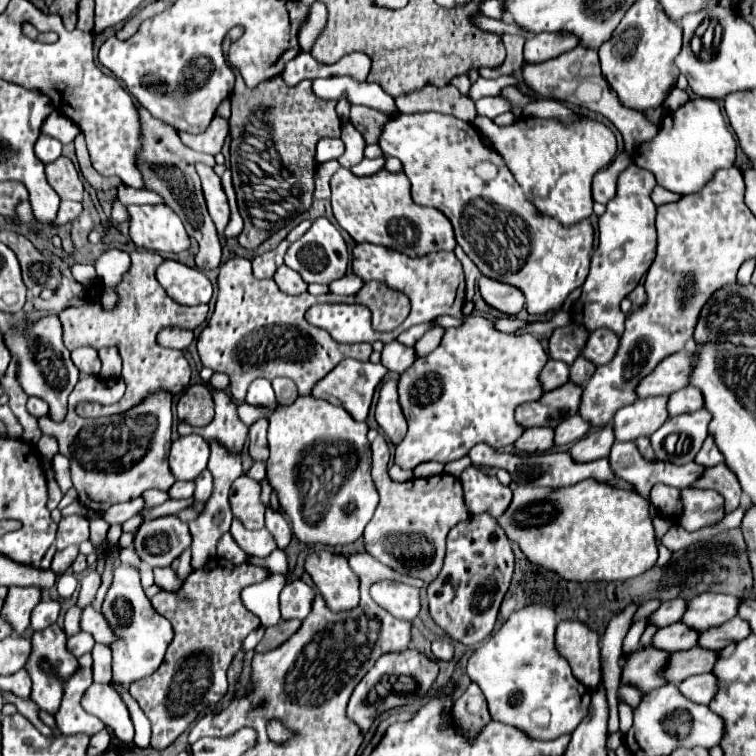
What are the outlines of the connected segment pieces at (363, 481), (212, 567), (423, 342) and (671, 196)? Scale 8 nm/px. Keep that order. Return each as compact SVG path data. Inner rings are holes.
M311 395L297 397L291 405L277 405L275 409L243 403L239 405L239 417L247 427L251 427L257 419L269 421L267 479L277 493L283 513L291 521L295 537L301 543L323 543L331 547L357 541L363 535L363 529L371 521L379 503L379 493L369 473L371 447L367 441L367 425L357 423L345 409L335 407L323 399L315 399ZM319 441L323 441L327 449L333 447L333 451L337 451L339 465L337 473L331 473L327 485L321 487L323 495L319 495L319 501L305 501L297 477L297 467L303 453ZM337 481L341 481L341 485L337 485Z
M213 557L201 569L191 571L179 593L159 591L151 599L153 609L173 625L173 641L169 643L163 665L153 675L131 683L131 695L153 725L153 749L161 751L169 747L203 707L221 701L227 693L227 669L245 637L261 625L259 617L243 607L239 593L243 587L263 581L267 575L269 571L253 563L233 565L227 559Z
M431 325L431 327L429 327L429 331L427 331L427 333L417 341L417 345L415 345L415 349L417 349L419 357L423 357L423 355L431 353L431 351L441 343L443 333L445 333L445 329L443 329L441 325Z
M655 187L653 189L653 195L651 195L651 199L655 201L656 206L663 205L663 203L675 203L675 201L679 201L681 199L681 195L677 195L677 193L671 193L671 191L667 191L667 189L663 189L663 187Z

